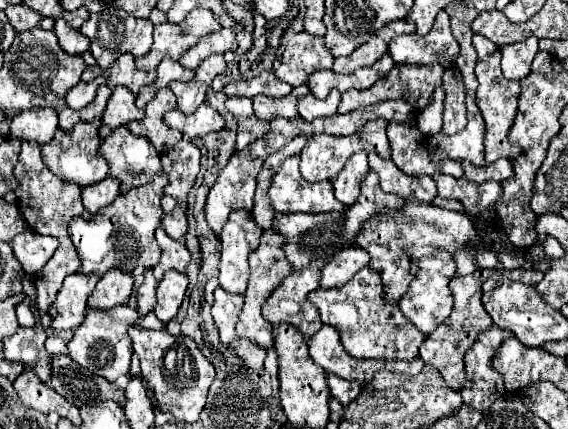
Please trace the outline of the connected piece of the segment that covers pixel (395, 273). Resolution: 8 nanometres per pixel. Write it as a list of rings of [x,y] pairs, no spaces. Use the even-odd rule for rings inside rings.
[[[406,201],[404,211],[390,211],[372,217],[356,237],[356,243],[370,253],[370,267],[380,273],[384,285],[384,301],[388,305],[398,305],[398,301],[406,295],[410,281],[418,273],[418,263],[422,257],[430,257],[438,251],[446,251],[452,257],[458,251],[474,253],[474,263],[484,269],[494,269],[498,265],[496,253],[484,247],[478,231],[474,229],[472,221],[464,213],[446,211],[434,205],[426,205],[422,201]]]

